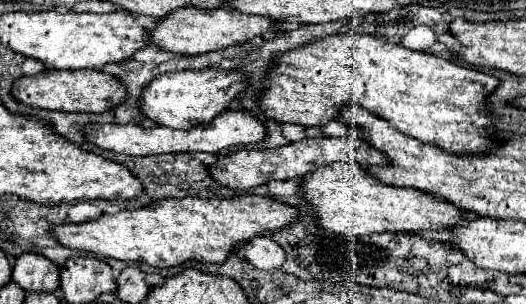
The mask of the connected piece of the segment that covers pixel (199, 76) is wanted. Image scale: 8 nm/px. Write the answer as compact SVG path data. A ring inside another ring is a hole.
M198 69L198 71L176 71L176 73L164 73L160 77L154 77L140 93L138 109L140 113L164 127L172 129L192 129L196 125L208 123L218 113L226 109L226 105L244 91L244 77L240 71L232 69Z

